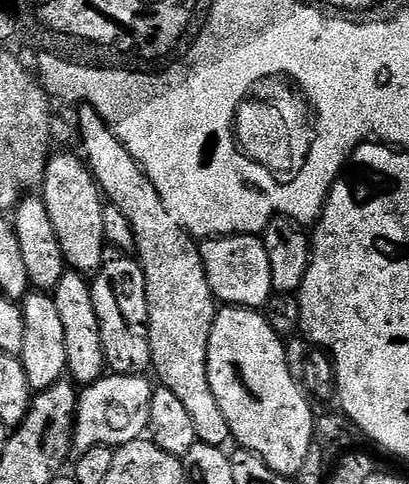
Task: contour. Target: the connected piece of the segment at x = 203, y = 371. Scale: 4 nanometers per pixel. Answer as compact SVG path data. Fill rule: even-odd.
M89 108L78 113L79 139L83 142L82 158L95 178L96 185L112 207L121 209L133 225L135 249L145 273L145 289L149 305L149 345L151 366L159 374L158 382L177 396L193 420L199 442L226 448L231 439L229 421L209 389L207 350L209 333L215 320L217 300L209 289L199 243L186 229L169 217L169 209L161 205L153 181L143 167L133 161L129 149L117 141L113 129L101 121L101 113Z

